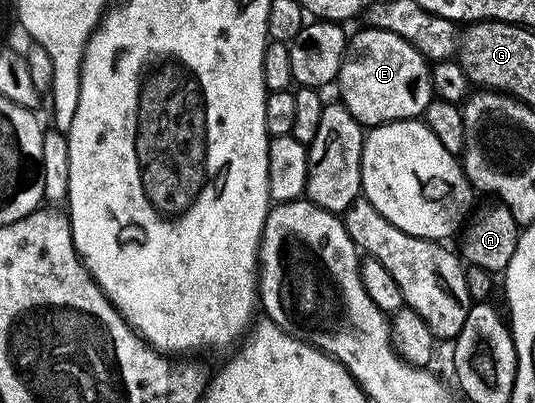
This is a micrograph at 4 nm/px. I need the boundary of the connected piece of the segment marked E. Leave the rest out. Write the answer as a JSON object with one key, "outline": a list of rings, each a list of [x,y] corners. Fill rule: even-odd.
{"outline":[[[363,28],[348,40],[348,53],[344,55],[344,63],[340,69],[338,87],[340,86],[339,101],[360,121],[361,126],[371,128],[381,126],[384,122],[402,122],[416,120],[424,113],[424,109],[432,103],[432,66],[414,44],[402,40],[394,32]]]}

